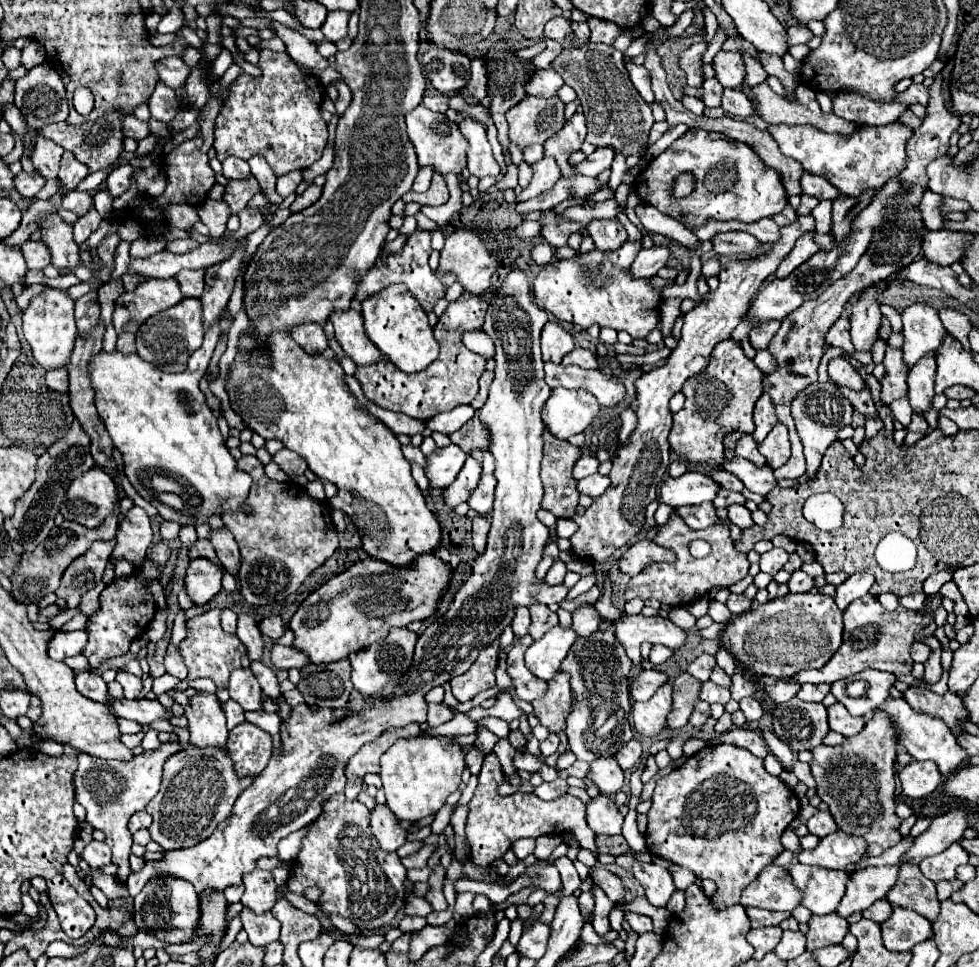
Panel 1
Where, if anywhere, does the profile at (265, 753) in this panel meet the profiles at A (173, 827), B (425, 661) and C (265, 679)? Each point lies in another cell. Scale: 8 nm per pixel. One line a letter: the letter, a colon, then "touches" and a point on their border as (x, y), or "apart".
A: touches (233, 767)
B: touches (264, 768)
C: apart

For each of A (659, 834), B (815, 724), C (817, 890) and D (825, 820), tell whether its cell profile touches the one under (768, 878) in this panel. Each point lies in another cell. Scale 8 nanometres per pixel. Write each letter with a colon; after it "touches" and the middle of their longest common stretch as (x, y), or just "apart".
A: touches (752, 880)
B: apart
C: touches (793, 884)
D: apart

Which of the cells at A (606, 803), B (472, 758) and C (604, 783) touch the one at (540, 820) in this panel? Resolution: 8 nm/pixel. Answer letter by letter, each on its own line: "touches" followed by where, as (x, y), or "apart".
A: touches (587, 821)
B: touches (482, 765)
C: apart

